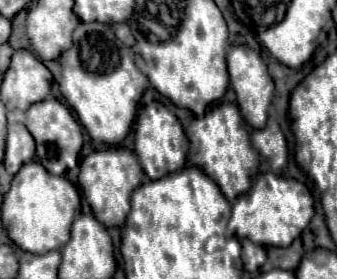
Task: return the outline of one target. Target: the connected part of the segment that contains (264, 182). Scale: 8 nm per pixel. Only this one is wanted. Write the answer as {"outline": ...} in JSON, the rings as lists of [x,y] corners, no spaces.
{"outline":[[[273,172],[259,174],[249,192],[241,194],[233,204],[227,224],[227,236],[249,238],[261,246],[289,246],[313,218],[313,196],[309,188],[293,178],[283,178]]]}

